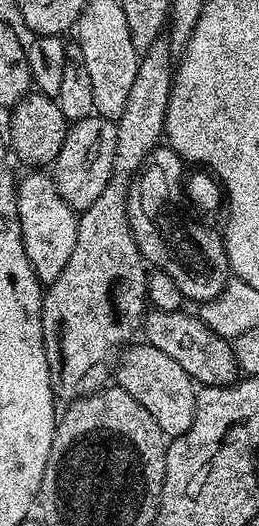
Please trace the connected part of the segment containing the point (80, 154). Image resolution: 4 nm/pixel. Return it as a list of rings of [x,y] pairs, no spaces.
[[[95,114],[77,120],[69,127],[66,142],[62,142],[58,158],[50,165],[50,175],[56,184],[58,194],[71,208],[77,210],[89,208],[98,199],[98,194],[106,190],[106,182],[110,182],[112,177],[118,142],[116,129],[117,121]]]

